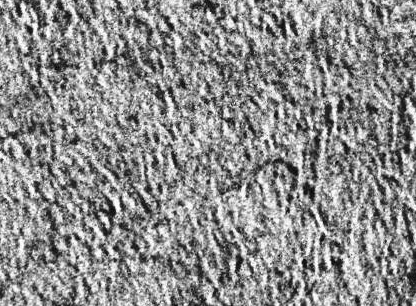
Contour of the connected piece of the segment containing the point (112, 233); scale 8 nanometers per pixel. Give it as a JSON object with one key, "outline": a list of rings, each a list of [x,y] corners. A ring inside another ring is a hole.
{"outline":[[[113,224],[109,228],[109,232],[105,234],[103,248],[105,248],[105,254],[107,254],[109,260],[123,260],[127,256],[133,256],[135,254],[133,234],[127,228]]]}

